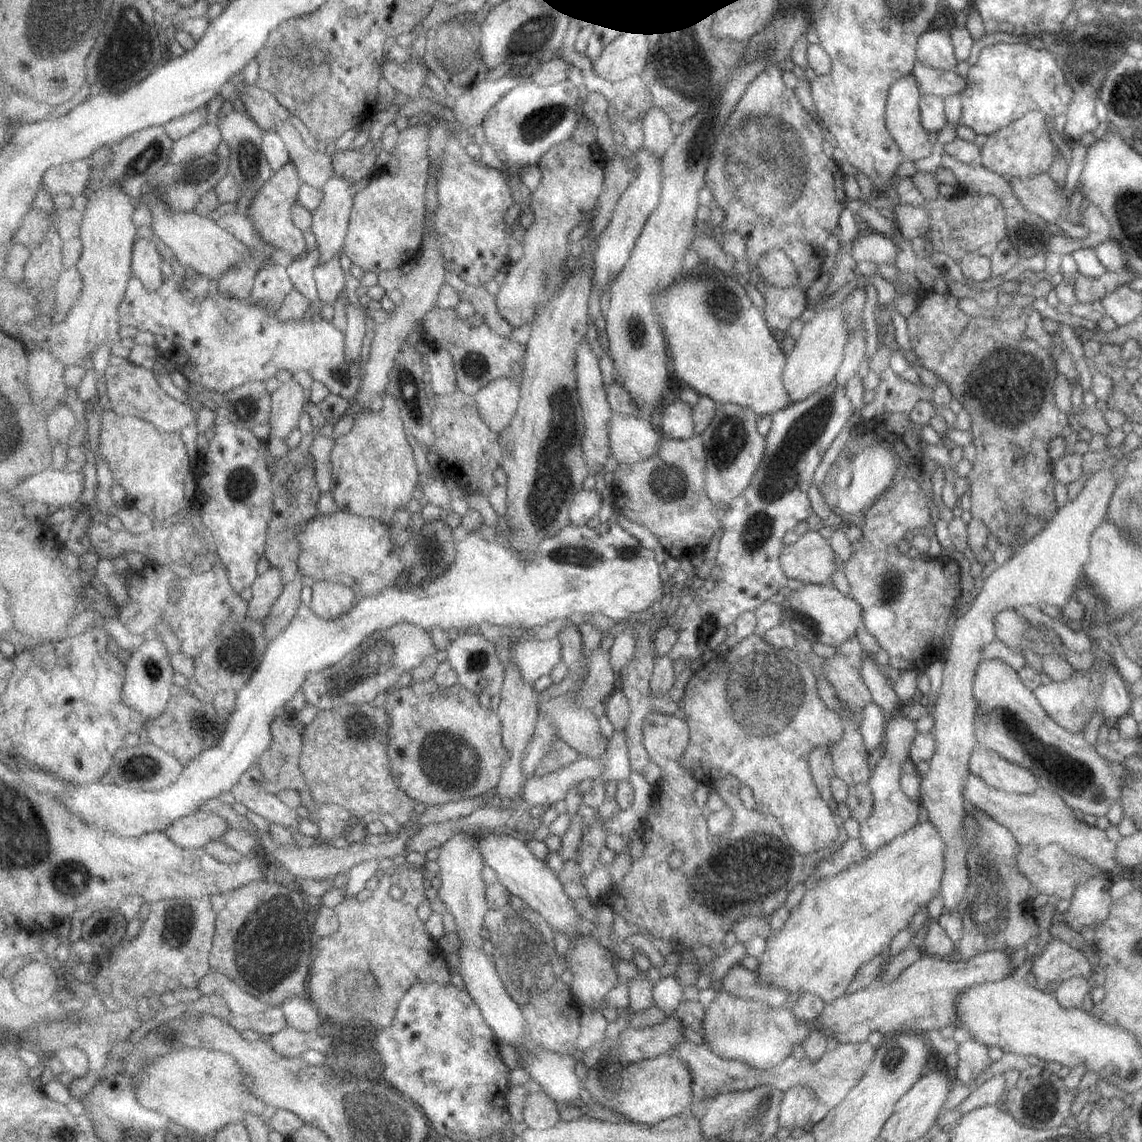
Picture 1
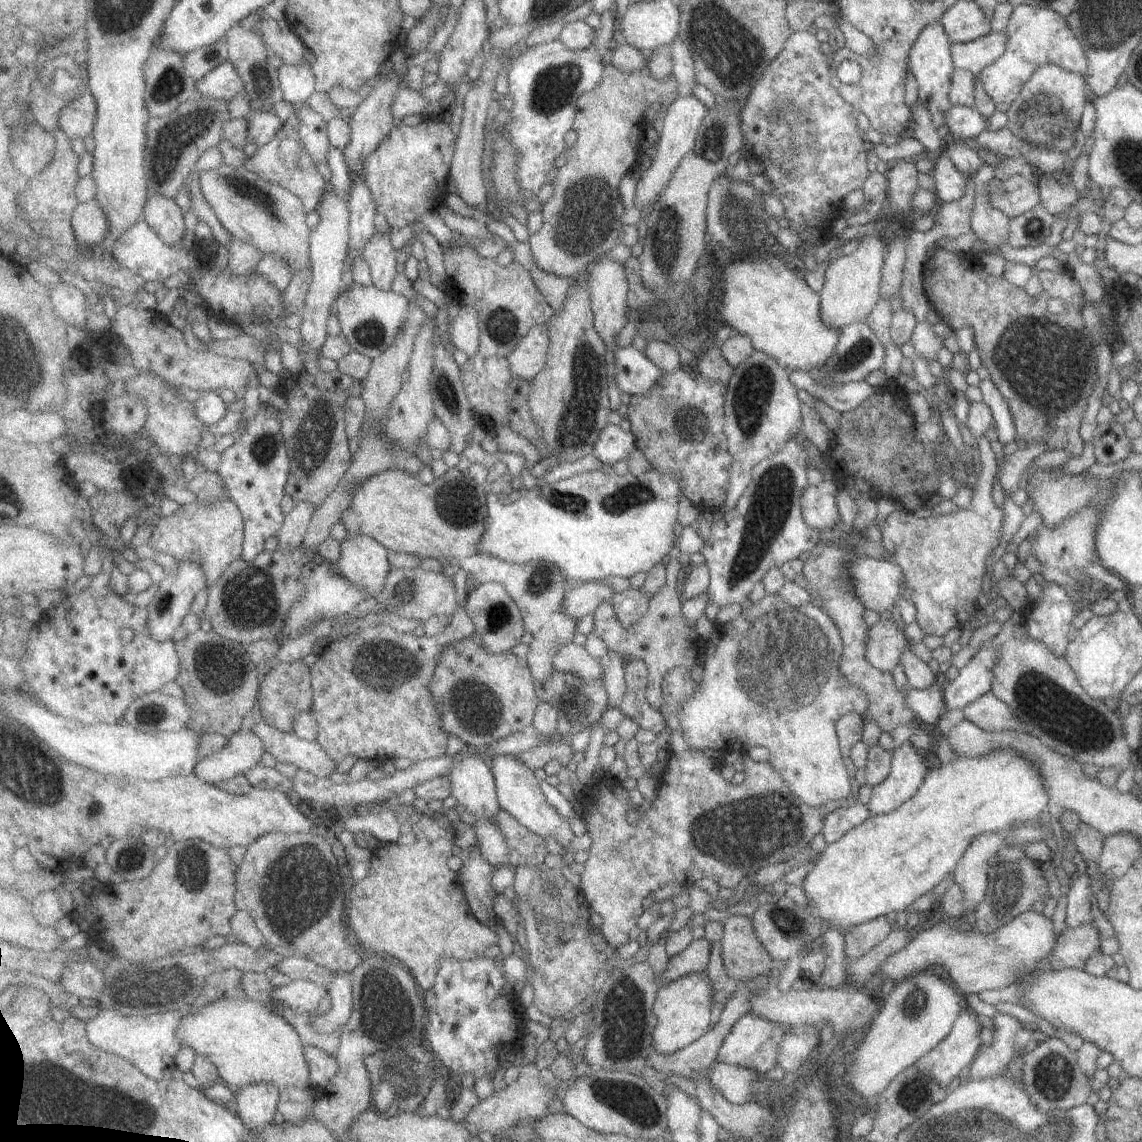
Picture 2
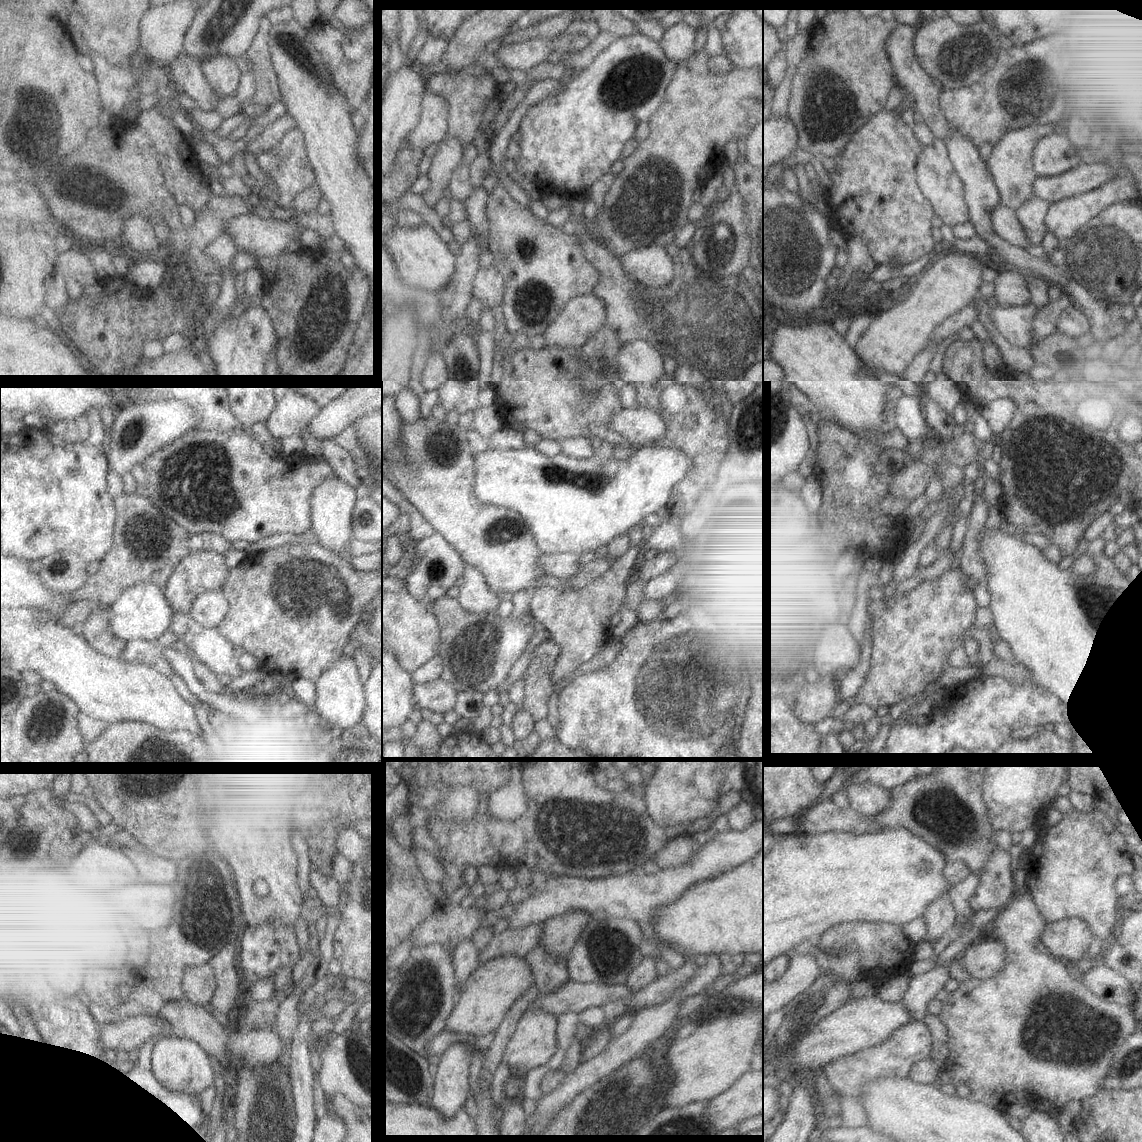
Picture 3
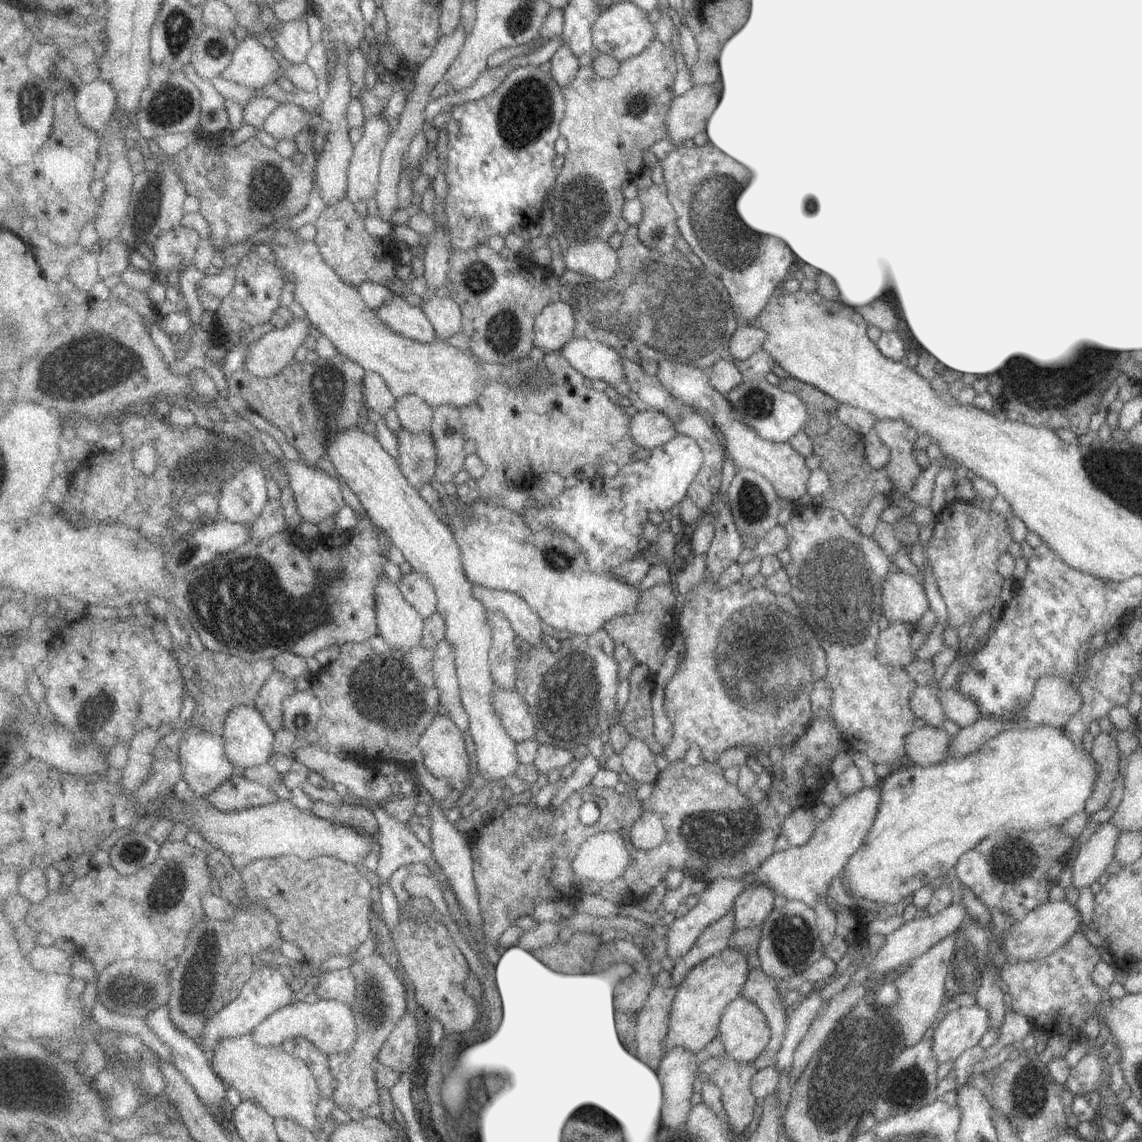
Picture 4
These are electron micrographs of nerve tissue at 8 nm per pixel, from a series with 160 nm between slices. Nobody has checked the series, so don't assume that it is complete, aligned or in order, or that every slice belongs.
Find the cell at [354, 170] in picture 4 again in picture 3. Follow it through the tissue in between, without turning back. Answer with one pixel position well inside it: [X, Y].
[435, 119]

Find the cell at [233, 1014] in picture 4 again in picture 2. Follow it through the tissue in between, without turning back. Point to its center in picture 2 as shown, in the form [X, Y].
[305, 996]

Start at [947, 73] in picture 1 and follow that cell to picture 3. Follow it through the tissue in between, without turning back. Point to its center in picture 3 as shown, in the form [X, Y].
[1091, 175]

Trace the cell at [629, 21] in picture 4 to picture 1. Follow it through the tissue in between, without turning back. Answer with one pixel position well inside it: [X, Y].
[629, 56]

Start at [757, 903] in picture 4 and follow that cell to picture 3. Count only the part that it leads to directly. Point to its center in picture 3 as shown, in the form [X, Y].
[561, 935]

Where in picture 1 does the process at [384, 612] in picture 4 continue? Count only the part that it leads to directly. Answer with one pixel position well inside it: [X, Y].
[330, 601]

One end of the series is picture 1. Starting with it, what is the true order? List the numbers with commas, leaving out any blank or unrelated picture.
1, 2, 3, 4

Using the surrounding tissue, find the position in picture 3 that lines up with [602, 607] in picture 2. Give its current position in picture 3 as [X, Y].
[545, 580]

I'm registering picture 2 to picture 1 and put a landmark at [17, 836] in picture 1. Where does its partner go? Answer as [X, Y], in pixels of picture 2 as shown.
[37, 774]

